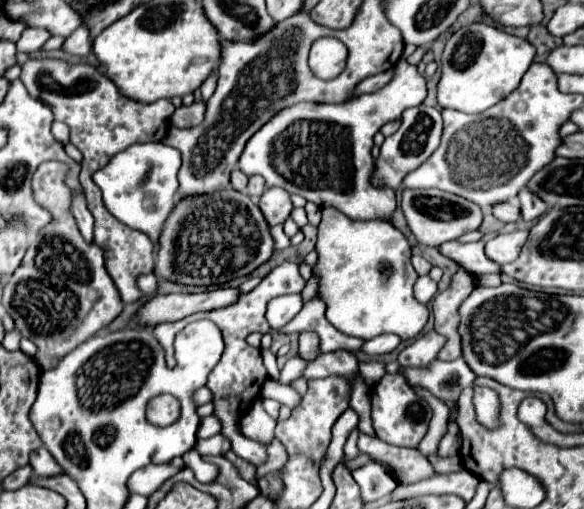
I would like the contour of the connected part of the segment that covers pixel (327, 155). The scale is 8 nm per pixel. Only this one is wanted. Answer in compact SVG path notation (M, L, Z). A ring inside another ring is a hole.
M401 58L391 82L377 92L357 96L343 104L305 102L281 110L249 140L241 154L239 170L247 176L259 174L267 186L279 186L289 194L299 194L321 208L337 208L355 220L393 216L397 208L395 192L373 184L373 136L385 122L399 120L405 108L419 106L425 96L425 78L417 72L417 66Z

